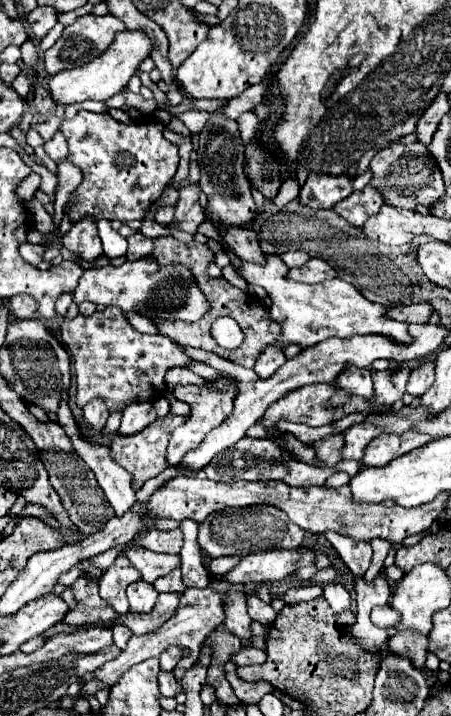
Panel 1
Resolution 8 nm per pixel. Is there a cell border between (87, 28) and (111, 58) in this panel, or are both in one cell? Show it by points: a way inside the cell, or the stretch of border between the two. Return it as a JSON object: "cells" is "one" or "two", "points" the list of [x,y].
{"cells":"two","points":[[47,78],[94,60],[96,55],[105,51],[113,43],[119,32],[126,29]]}

